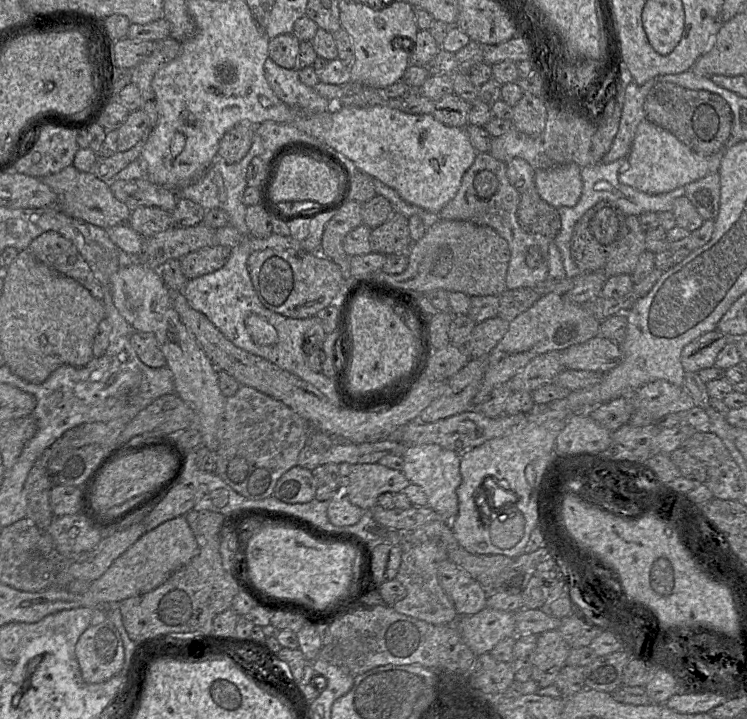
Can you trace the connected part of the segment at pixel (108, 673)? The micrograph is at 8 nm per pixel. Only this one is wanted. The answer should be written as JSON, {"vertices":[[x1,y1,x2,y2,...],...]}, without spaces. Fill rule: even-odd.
{"vertices":[[109,619,90,625,80,635,75,655,86,682,101,683,110,679,124,664,124,646,117,628]]}

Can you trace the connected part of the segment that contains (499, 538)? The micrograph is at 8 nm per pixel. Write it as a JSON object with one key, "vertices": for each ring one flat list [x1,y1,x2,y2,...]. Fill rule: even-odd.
{"vertices":[[511,491,506,493,508,503,503,507,489,507,486,501,480,505,482,512,491,518,490,540,500,549,513,548,524,533,524,519,516,507,516,497]]}

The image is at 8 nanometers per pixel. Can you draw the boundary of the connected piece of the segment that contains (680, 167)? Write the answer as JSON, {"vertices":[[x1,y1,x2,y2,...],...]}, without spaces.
{"vertices":[[644,119,637,126,631,149,626,156,628,168,619,174,619,181,649,195,667,193,703,178,709,173,719,172,723,152,709,156,699,155,681,143,669,131]]}

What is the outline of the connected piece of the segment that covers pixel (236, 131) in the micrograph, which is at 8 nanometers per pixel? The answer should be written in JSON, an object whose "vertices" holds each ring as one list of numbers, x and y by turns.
{"vertices":[[242,120,228,129,219,142,218,158,227,163,239,162,248,153,255,133,255,124]]}

